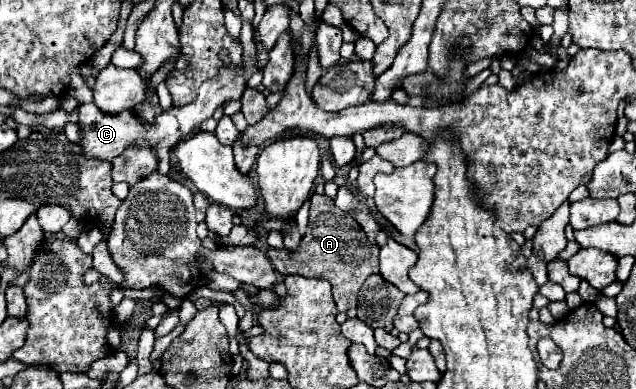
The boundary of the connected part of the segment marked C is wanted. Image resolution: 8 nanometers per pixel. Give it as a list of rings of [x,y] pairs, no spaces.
[[[224,68],[214,80],[206,80],[200,86],[200,94],[194,102],[186,106],[172,106],[170,110],[164,110],[160,116],[156,116],[154,122],[148,122],[140,116],[136,116],[134,110],[122,110],[120,114],[106,114],[96,104],[80,104],[80,130],[82,130],[82,148],[86,156],[98,156],[100,160],[112,160],[126,148],[150,148],[154,150],[158,158],[158,172],[170,174],[170,160],[168,152],[170,148],[180,140],[190,136],[204,120],[208,120],[218,106],[222,106],[226,100],[240,100],[242,92],[246,88],[246,80],[242,74],[242,68],[232,70]]]

